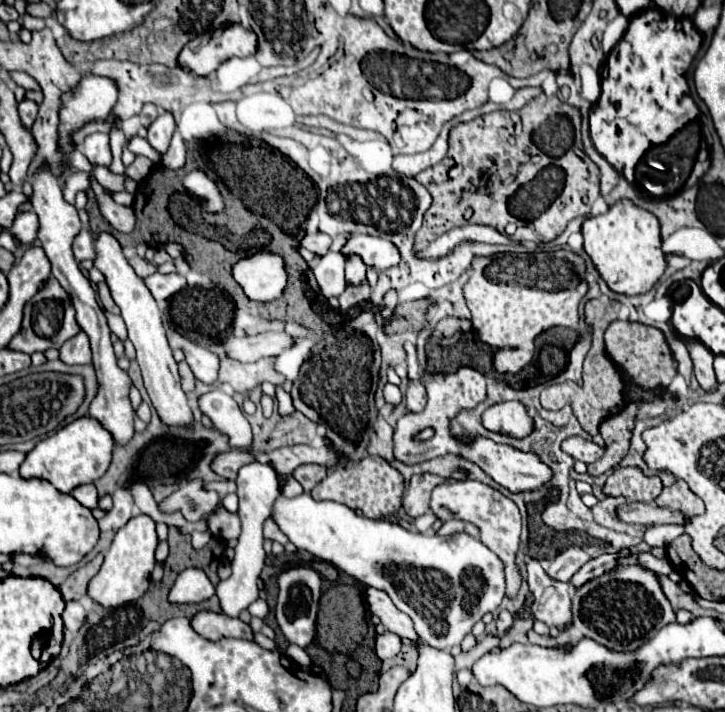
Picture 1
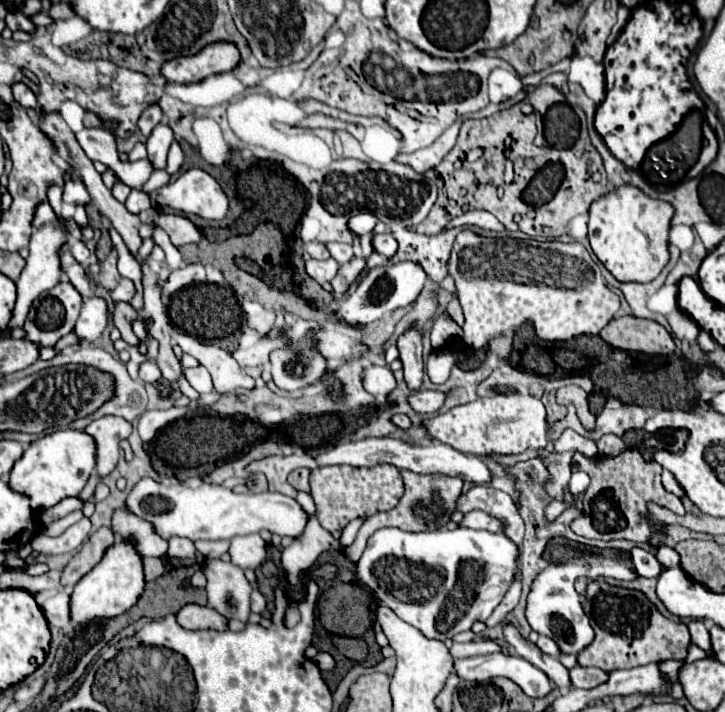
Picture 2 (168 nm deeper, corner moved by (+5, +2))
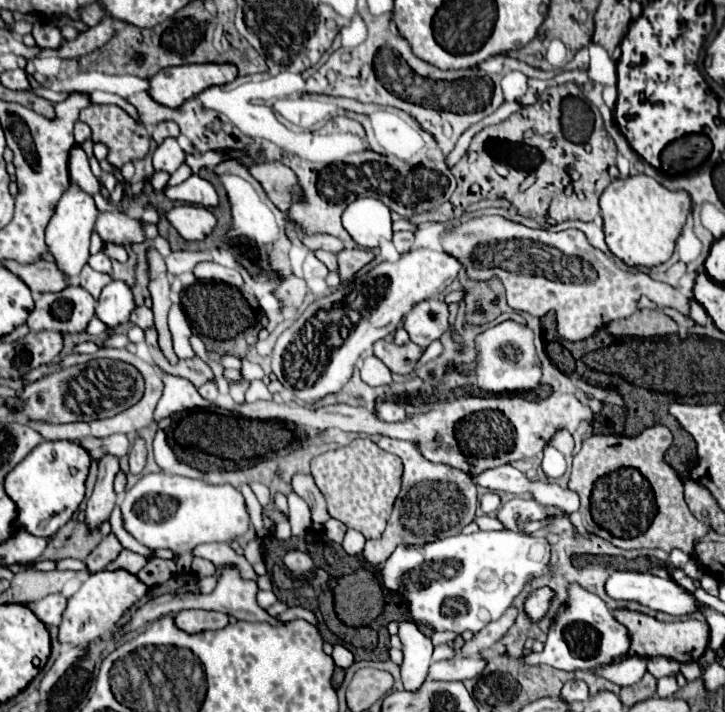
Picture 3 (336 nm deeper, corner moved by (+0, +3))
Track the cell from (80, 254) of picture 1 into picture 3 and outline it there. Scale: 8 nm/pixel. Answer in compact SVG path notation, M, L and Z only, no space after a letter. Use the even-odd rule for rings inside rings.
M98 252L96 256L92 256L92 258L88 260L88 264L90 264L94 270L98 270L98 272L112 274L112 262L110 262L110 258L108 258L104 252Z

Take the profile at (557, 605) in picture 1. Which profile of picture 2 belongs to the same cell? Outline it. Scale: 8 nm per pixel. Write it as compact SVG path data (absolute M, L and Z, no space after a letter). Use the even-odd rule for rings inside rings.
M594 554L590 561L584 564L549 564L547 567L541 567L527 595L527 609L525 609L527 621L533 631L551 637L561 647L563 653L571 653L571 655L577 655L583 647L587 647L593 641L593 629L589 625L589 617L583 613L579 595L573 589L573 583L581 576L589 579L611 577L616 580L631 581L636 579L638 574L632 564L629 567L623 561L612 559L607 562Z

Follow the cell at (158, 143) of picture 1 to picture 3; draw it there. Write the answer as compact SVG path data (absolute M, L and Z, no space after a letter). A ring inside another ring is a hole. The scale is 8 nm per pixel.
M166 138L158 148L156 152L152 154L154 158L154 168L160 172L160 170L166 170L166 172L174 172L182 162L184 162L184 150L178 146L176 138Z

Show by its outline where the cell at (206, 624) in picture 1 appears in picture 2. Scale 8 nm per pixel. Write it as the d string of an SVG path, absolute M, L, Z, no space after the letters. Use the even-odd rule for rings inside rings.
M185 605L177 613L177 621L185 629L217 629L217 631L227 631L227 619L219 615L213 607L203 607L203 605Z

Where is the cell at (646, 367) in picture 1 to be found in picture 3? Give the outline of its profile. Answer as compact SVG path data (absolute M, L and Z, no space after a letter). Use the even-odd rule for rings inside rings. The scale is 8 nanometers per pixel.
M638 310L630 318L622 320L612 320L608 326L608 332L612 336L666 336L666 334L676 334L676 322L666 316L662 310Z

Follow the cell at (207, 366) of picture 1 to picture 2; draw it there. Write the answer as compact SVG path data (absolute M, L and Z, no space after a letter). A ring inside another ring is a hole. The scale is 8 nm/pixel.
M193 367L193 369L183 369L185 379L191 383L191 387L199 393L211 393L213 391L213 383L211 383L211 375L205 367Z

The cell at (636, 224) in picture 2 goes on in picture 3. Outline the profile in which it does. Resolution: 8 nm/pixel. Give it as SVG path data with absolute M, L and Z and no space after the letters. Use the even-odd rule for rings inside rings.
M646 174L616 178L600 196L604 218L606 244L628 266L658 266L664 264L680 236L688 214L692 212L690 194L684 190L668 190Z

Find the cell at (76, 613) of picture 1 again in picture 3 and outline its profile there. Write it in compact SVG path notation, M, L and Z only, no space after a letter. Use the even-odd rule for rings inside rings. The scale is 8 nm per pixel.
M50 594L38 602L28 604L28 608L46 624L46 626L60 626L62 612L66 608L66 598L62 594Z

